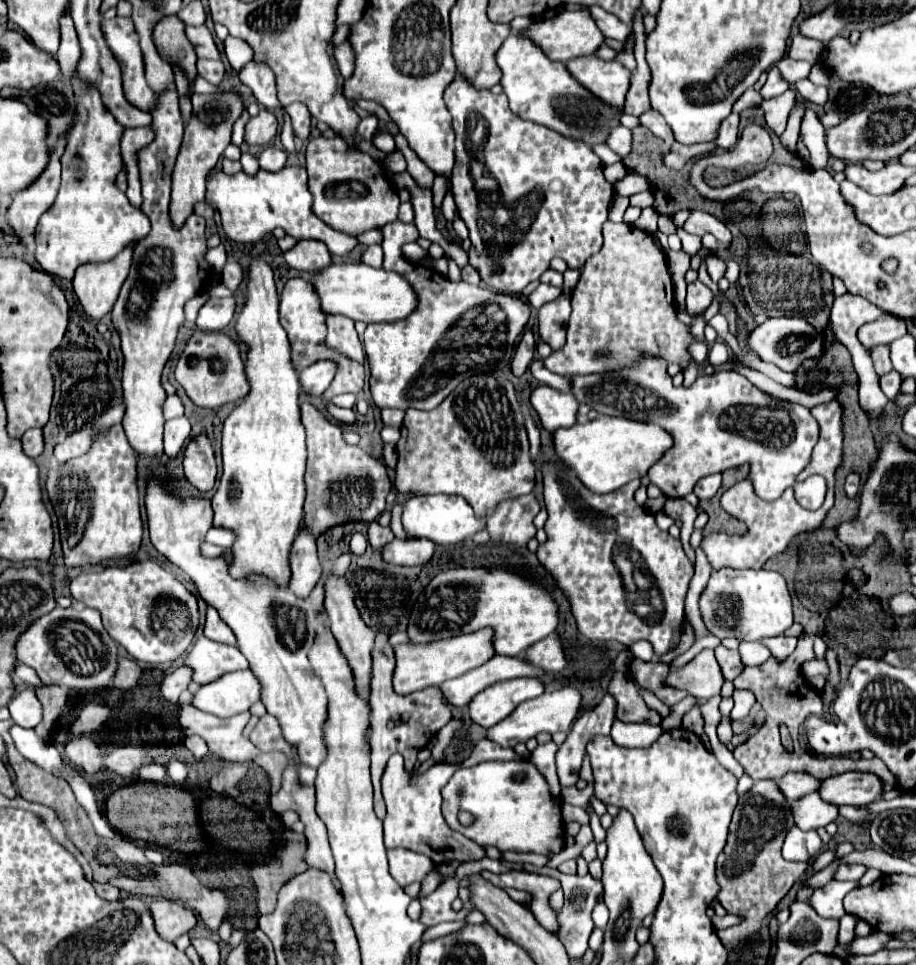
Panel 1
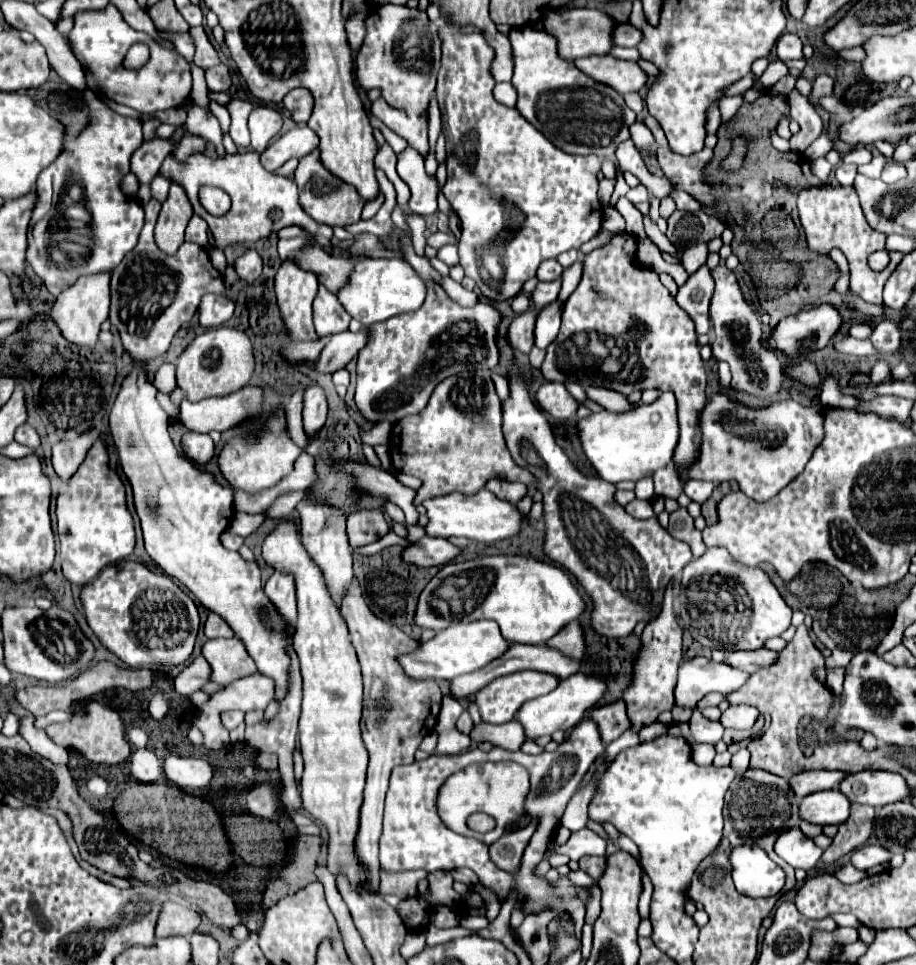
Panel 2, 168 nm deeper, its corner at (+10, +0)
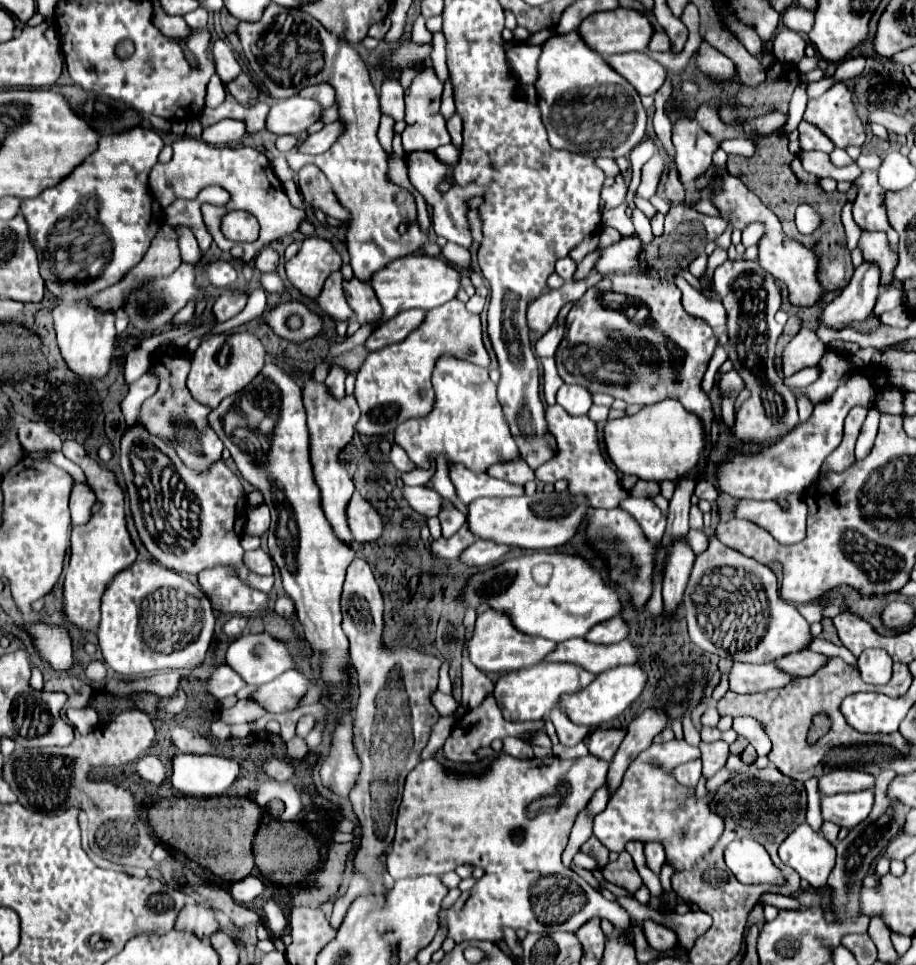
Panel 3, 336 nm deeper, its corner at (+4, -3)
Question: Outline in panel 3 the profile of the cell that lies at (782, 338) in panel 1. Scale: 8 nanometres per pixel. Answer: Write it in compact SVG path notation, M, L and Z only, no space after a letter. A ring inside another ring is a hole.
M863 261L861 267L855 269L849 285L825 307L821 323L835 329L845 329L851 321L867 319L875 307L879 289L879 267L875 267L875 263Z

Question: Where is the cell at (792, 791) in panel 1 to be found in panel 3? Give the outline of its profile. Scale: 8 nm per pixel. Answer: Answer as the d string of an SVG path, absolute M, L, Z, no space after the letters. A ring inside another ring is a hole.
M837 769L819 777L819 789L823 795L863 791L863 789L871 789L873 783L875 783L873 775L855 769Z

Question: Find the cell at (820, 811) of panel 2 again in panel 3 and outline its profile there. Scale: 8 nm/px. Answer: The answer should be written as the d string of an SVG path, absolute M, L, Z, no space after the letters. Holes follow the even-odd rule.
M873 789L851 793L851 795L831 795L823 797L821 811L825 821L833 821L839 827L853 829L857 823L867 819L873 807Z

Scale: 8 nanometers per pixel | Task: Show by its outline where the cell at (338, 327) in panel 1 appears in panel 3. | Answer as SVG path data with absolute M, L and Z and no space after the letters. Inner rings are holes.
M333 271L327 279L325 285L317 297L317 303L321 307L323 315L329 315L335 321L351 321L355 319L355 313L345 301L343 293L343 275L341 271Z

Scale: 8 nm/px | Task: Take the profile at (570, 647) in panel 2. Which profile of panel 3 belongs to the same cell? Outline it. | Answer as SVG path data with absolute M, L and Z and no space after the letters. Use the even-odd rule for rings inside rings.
M613 617L613 619L607 619L599 625L595 625L587 633L587 641L611 645L611 643L623 641L627 635L629 635L629 623L623 617Z

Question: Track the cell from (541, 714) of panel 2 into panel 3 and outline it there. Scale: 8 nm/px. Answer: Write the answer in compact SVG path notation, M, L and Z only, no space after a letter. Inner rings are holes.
M619 665L615 669L599 673L597 679L583 691L579 691L575 695L563 695L559 709L567 711L567 715L573 723L599 727L607 721L617 719L643 693L645 683L647 683L647 673L643 671L641 665Z

